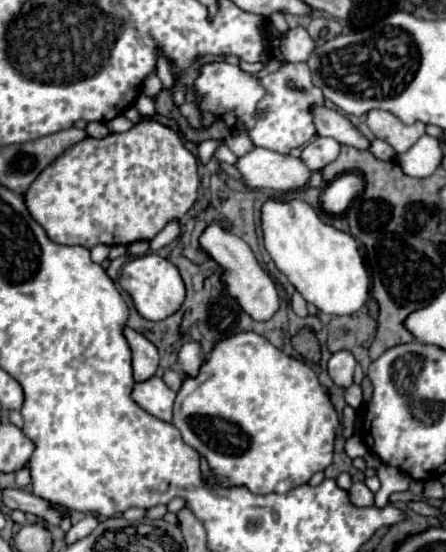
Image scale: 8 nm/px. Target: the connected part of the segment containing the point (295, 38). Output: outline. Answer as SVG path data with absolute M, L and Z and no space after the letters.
M301 26L287 30L281 40L281 54L289 62L307 62L313 50L315 50L315 44L305 32L305 28Z

